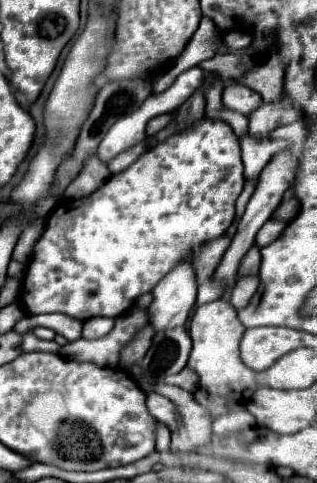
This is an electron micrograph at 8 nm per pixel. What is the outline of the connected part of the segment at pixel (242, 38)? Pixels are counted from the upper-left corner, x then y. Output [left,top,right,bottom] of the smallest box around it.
[223,31,251,51]

